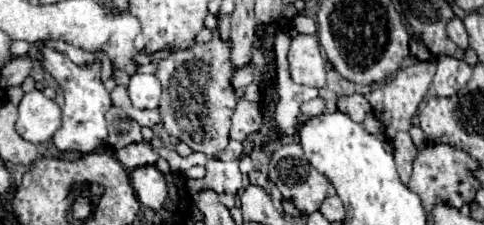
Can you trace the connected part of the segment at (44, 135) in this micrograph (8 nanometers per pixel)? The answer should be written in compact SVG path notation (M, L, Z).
M34 89L20 101L20 117L16 121L16 131L22 139L38 145L52 139L56 129L62 125L60 107Z

